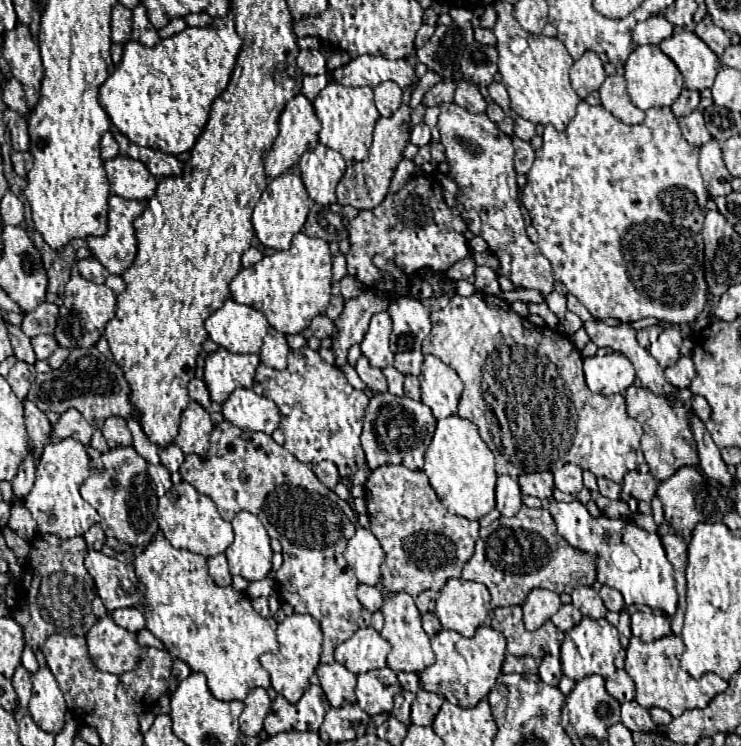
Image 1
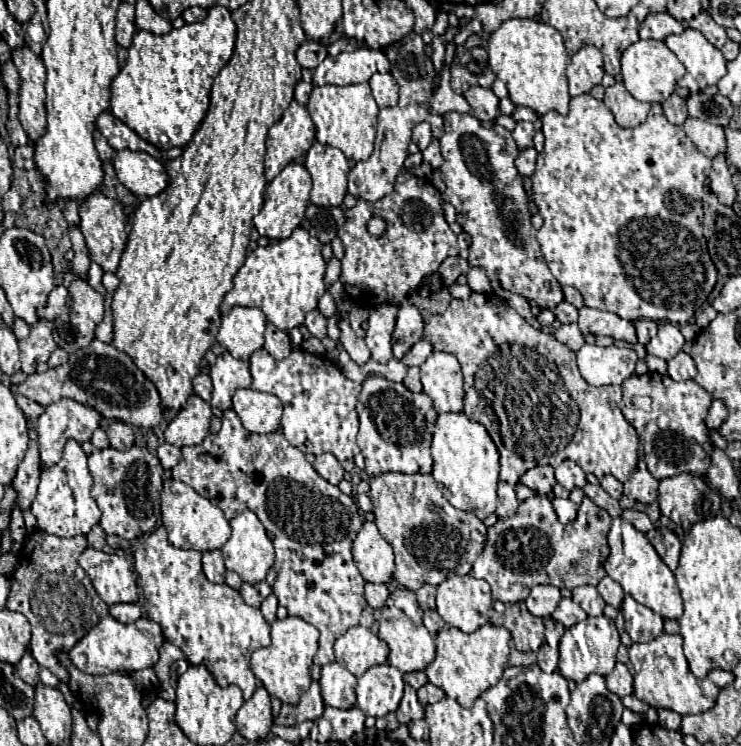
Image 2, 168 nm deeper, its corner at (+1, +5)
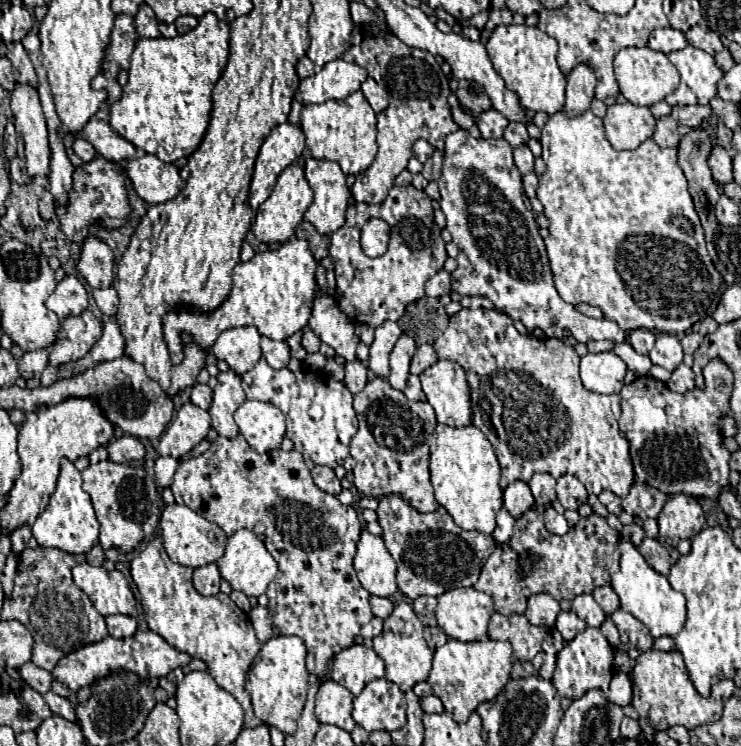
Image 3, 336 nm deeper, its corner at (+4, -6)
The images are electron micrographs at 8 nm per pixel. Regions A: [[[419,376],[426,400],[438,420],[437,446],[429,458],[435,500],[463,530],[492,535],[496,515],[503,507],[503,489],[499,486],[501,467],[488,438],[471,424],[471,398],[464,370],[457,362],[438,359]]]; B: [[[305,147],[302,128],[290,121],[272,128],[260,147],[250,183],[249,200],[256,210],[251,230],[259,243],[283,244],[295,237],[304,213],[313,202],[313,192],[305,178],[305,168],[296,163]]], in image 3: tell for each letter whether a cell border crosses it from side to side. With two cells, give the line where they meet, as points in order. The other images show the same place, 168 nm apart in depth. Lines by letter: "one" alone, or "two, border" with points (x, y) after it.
A: two, border (438, 423), (453, 426), (470, 424)
B: two, border (295, 163), (288, 165), (277, 176), (273, 188), (266, 199), (255, 209)

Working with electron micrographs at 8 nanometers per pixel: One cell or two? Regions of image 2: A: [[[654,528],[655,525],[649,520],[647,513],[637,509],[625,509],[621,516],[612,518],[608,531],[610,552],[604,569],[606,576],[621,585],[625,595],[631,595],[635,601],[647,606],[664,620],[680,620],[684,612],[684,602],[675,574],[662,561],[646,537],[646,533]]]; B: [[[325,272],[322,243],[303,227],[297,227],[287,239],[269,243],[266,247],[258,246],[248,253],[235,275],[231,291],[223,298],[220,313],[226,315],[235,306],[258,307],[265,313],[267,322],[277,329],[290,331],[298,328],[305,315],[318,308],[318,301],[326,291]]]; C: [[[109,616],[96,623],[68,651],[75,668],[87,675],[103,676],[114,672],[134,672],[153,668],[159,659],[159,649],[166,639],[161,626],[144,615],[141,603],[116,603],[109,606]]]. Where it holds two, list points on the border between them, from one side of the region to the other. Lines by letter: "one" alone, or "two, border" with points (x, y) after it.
A: two, border (620, 516), (633, 525), (645, 533)
B: one
C: two, border (143, 615), (130, 623), (124, 623), (109, 616)

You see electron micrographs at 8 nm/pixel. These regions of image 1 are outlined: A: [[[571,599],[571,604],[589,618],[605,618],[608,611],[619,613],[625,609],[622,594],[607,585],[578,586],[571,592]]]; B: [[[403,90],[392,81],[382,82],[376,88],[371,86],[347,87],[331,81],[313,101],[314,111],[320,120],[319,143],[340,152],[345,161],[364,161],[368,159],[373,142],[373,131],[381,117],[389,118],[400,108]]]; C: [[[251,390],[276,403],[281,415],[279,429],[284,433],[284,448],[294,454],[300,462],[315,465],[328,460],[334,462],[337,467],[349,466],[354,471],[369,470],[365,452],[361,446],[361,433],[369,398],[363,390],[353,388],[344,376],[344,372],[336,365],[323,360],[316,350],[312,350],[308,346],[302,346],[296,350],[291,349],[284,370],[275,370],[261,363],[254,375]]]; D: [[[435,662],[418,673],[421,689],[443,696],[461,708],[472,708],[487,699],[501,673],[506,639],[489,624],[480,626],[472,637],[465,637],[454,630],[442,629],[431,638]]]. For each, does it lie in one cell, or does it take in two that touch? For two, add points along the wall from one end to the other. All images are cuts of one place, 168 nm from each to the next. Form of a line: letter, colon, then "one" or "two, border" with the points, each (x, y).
A: two, border (598, 586), (599, 598), (609, 610)
B: two, border (373, 89), (373, 102), (380, 117)
C: one
D: one

